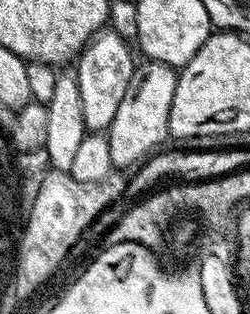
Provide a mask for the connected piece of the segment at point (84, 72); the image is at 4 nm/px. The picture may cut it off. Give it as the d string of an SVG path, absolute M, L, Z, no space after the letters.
M106 28L95 34L76 59L80 108L84 108L84 124L90 132L109 131L112 119L120 108L120 100L124 100L124 92L128 92L128 84L132 80L136 65L132 46L130 51L129 44L116 31L110 29Z

